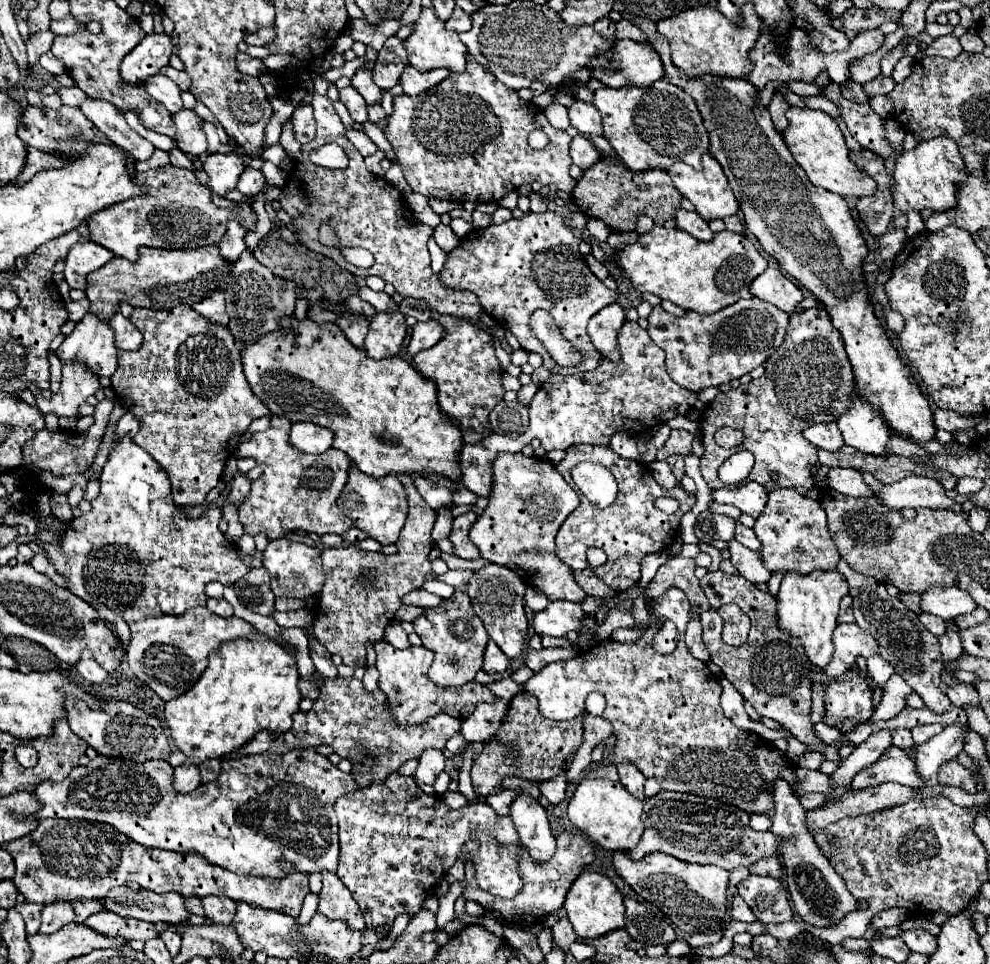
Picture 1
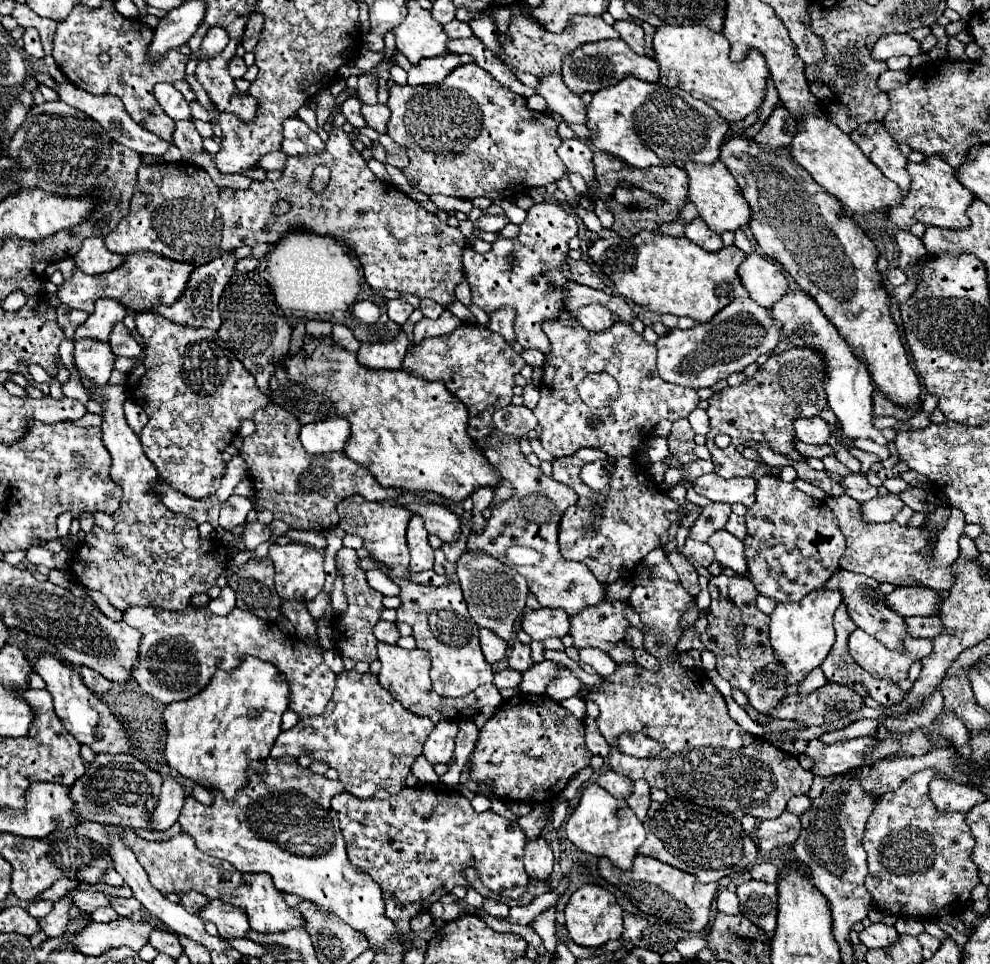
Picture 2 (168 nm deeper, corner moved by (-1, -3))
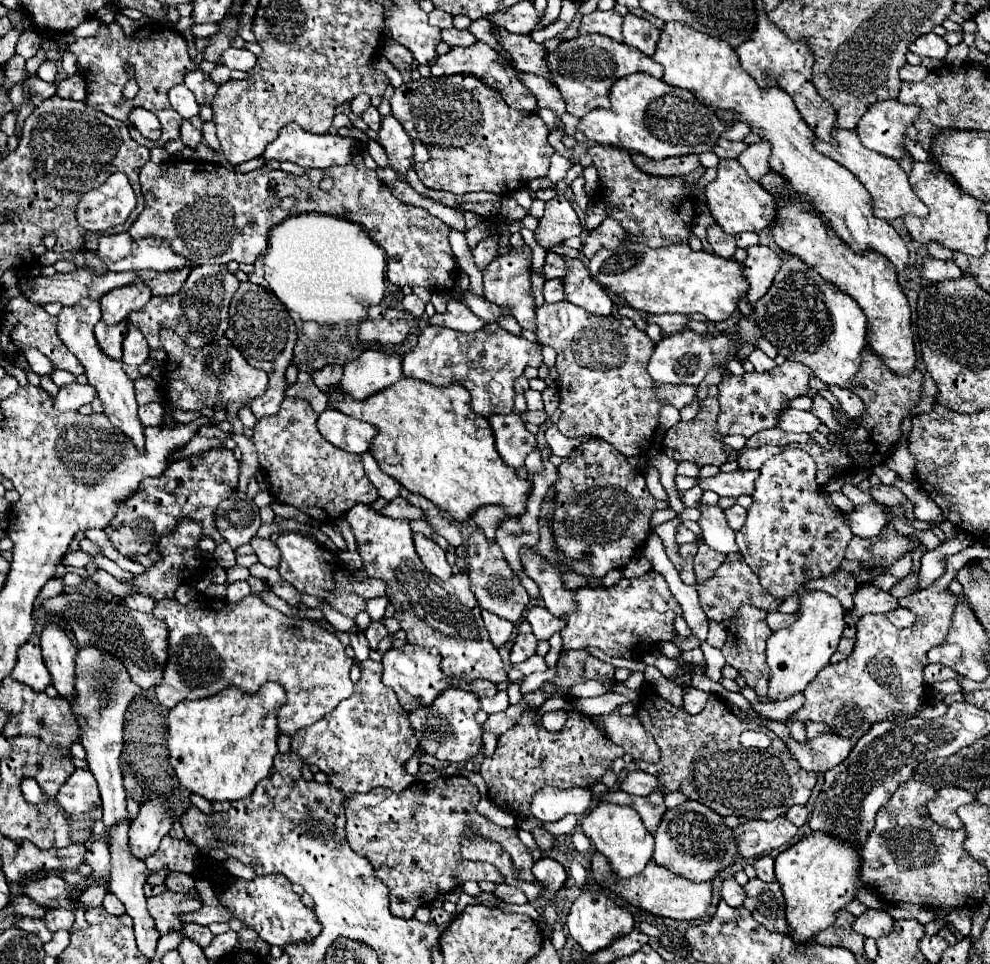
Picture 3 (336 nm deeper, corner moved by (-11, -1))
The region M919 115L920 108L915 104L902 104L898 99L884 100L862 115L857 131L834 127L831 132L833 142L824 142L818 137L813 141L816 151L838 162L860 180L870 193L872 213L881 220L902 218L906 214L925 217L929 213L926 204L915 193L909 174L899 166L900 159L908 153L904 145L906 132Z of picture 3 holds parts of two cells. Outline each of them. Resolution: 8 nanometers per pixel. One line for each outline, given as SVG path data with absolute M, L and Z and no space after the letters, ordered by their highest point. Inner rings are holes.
M884 100L878 102L878 104L871 106L866 113L862 115L860 123L858 123L858 137L862 142L862 145L868 150L878 152L886 158L892 158L892 160L900 161L903 155L908 153L904 140L906 138L906 132L910 126L914 125L914 122L918 120L920 115L920 108L915 104L907 105L902 104L897 100Z
M834 127L831 135L833 142L824 142L815 137L813 141L814 149L850 170L860 180L865 190L870 193L871 210L876 218L889 221L894 218L902 218L906 214L915 214L918 217L928 215L929 210L927 210L926 204L918 198L910 182L909 174L902 170L899 161L866 149L862 145L857 131Z

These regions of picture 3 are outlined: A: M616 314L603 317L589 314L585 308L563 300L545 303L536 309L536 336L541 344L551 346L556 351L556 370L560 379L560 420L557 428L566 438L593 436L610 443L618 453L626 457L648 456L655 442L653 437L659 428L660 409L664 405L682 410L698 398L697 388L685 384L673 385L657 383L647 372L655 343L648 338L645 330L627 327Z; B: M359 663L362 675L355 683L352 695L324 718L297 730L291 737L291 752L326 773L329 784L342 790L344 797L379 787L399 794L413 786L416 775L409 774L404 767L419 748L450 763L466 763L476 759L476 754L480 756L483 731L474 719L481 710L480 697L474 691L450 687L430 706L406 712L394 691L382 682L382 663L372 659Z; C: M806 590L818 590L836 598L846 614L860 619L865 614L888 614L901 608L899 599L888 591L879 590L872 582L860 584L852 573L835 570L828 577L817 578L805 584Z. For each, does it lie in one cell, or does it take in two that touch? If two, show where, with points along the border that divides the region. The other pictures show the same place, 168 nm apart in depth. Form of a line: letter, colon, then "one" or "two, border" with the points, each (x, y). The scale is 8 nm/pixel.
A: one
B: two, border (409, 712), (408, 719), (415, 732), (419, 747)
C: two, border (861, 584), (853, 593), (853, 607), (846, 612)

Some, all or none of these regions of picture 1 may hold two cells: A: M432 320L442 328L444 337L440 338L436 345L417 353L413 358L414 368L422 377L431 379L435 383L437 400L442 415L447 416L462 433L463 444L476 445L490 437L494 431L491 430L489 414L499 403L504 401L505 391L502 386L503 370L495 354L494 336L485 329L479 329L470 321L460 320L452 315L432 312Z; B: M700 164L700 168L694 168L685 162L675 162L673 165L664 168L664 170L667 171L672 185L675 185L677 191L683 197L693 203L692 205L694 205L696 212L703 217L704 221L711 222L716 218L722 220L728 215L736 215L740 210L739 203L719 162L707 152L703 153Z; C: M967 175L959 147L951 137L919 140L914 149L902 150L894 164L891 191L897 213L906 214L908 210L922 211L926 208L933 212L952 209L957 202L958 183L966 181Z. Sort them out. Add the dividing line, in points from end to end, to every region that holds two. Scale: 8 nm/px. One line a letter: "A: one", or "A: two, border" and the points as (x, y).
A: one
B: one
C: one

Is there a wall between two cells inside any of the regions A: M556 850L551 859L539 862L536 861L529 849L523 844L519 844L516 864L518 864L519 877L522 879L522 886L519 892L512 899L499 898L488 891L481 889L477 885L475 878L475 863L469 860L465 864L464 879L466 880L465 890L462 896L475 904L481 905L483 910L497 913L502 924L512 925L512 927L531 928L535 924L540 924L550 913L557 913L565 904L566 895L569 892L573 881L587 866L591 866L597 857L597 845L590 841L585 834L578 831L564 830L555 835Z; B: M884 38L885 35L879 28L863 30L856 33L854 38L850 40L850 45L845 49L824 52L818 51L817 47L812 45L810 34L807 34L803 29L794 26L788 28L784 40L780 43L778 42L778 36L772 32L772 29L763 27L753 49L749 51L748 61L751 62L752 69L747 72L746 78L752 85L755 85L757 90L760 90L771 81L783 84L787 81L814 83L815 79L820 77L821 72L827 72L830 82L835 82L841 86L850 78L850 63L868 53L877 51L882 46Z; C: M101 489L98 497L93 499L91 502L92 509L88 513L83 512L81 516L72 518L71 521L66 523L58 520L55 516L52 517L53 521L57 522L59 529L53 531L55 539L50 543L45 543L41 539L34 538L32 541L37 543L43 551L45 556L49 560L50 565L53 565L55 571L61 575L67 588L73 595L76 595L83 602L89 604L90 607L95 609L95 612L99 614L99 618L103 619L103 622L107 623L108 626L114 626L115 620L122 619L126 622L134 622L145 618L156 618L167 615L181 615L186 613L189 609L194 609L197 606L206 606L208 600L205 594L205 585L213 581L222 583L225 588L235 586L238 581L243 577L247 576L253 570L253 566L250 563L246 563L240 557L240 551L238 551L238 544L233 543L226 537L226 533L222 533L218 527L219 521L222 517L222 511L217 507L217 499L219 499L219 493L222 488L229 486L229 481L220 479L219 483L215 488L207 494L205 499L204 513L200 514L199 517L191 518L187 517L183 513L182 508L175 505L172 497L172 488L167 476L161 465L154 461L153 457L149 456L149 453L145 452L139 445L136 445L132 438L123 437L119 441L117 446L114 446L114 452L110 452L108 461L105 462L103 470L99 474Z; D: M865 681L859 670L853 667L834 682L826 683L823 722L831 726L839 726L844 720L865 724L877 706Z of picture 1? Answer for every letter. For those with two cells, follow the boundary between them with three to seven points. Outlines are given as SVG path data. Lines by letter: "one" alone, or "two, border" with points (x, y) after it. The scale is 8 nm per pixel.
A: one
B: one
C: one
D: one

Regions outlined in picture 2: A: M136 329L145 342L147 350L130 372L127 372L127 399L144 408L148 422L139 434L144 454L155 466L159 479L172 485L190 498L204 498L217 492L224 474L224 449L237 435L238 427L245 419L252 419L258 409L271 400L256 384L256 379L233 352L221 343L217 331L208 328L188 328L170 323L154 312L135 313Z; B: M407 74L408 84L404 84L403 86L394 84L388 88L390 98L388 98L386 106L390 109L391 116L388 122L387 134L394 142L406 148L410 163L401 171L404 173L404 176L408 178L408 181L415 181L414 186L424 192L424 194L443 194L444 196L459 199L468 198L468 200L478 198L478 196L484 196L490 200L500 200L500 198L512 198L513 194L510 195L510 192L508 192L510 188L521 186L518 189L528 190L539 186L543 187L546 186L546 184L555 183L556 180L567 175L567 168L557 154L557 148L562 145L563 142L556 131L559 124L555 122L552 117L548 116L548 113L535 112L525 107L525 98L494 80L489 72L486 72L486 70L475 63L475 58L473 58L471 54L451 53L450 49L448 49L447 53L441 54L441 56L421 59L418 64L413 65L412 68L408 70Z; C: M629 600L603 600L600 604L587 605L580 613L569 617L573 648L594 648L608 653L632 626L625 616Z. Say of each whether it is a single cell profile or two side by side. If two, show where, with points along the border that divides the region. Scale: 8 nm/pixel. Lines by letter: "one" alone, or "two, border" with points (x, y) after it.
A: one
B: two, border (474, 63), (459, 65), (436, 83), (407, 84)
C: one

